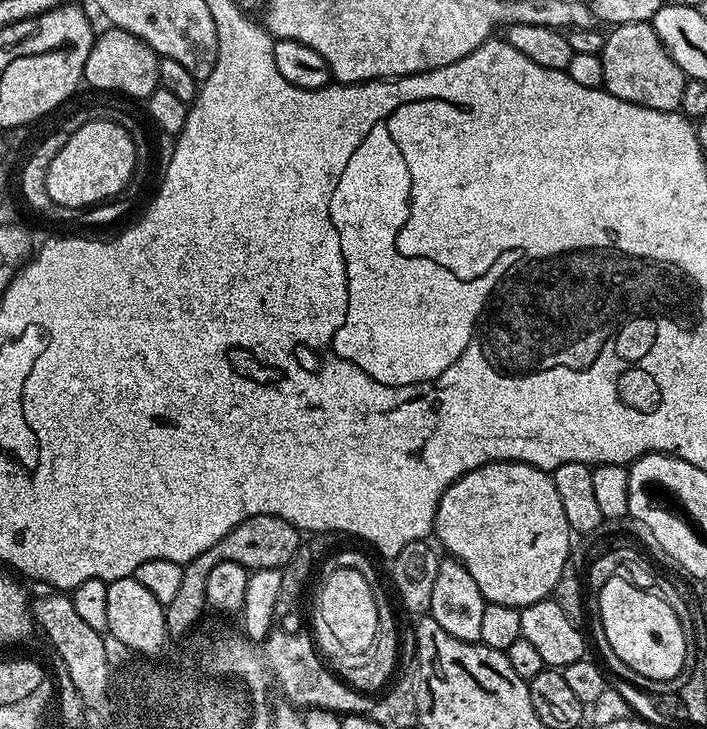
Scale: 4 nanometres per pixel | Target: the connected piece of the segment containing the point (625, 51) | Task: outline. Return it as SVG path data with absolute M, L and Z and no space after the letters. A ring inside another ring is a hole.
M651 23L615 25L605 35L604 50L599 53L599 58L604 71L604 88L614 94L614 98L663 112L675 112L681 107L685 74L676 65L674 58L670 58Z

